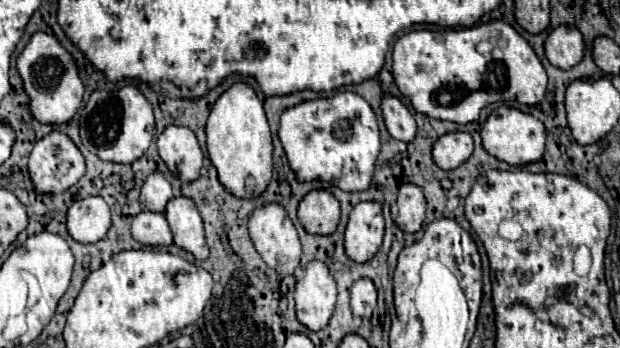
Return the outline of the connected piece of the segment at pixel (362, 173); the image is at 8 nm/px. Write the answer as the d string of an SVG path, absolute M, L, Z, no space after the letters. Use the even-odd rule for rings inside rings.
M342 91L336 93L330 99L318 99L318 101L304 101L296 107L290 107L280 117L278 137L284 145L288 165L294 171L298 181L338 181L342 191L366 191L370 187L370 181L374 177L374 165L376 157L380 153L380 133L376 123L376 113L372 107L356 93Z

